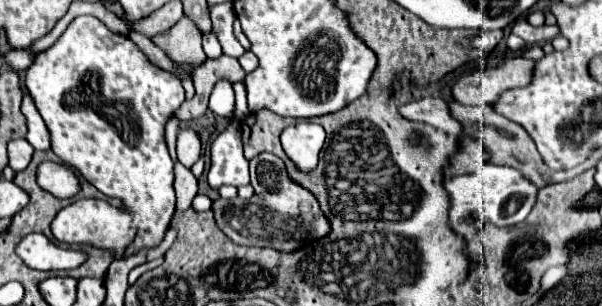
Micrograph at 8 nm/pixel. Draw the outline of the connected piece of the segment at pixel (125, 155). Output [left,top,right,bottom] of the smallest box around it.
[24,16,184,260]

